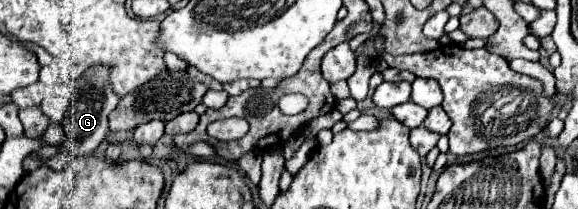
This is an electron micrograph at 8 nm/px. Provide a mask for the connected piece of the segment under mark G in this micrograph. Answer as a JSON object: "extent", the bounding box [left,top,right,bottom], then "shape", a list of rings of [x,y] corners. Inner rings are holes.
{"extent":[42,66,120,172],"shape":[[[90,66],[80,78],[82,80],[78,82],[78,88],[74,92],[72,106],[62,120],[66,140],[58,144],[58,154],[44,160],[44,164],[42,164],[42,166],[56,170],[56,172],[64,170],[78,156],[90,156],[102,144],[102,140],[108,134],[108,114],[118,106],[118,100],[120,100],[118,94],[112,90],[108,66]]]}

